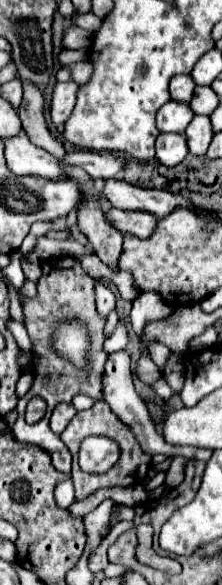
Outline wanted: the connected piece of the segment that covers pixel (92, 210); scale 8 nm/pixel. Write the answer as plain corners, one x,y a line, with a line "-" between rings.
64,167
64,171
68,171
68,177
80,183
80,191
84,191
84,203
76,209
80,231
88,237
102,263
116,267
122,251
122,233
108,223
102,211
100,193
94,189
94,181
88,179
80,167

